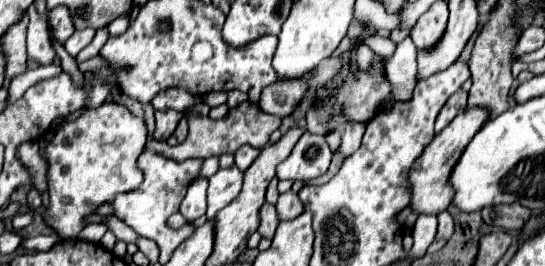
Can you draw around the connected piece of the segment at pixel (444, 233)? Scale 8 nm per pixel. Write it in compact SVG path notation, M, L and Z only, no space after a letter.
M442 211L442 213L438 213L438 239L448 239L450 235L452 235L452 231L454 231L454 221L452 221L452 217L450 217L450 213L448 211Z

